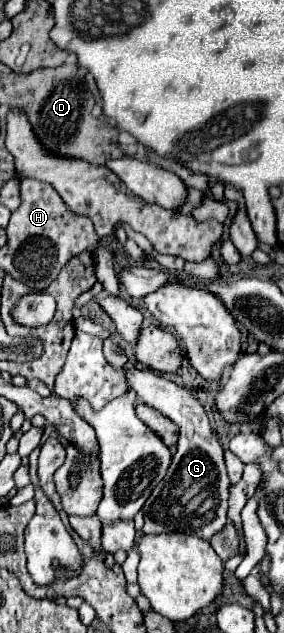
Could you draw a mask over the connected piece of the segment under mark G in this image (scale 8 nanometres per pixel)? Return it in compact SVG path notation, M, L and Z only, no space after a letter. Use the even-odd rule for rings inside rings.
M128 366L124 370L128 386L138 394L138 398L148 404L150 408L162 412L180 428L180 438L176 444L176 452L172 456L172 464L158 484L150 498L146 500L144 512L144 534L162 534L162 532L182 532L200 536L210 540L212 534L224 528L226 524L226 510L228 510L228 472L224 464L224 450L210 428L208 416L202 404L182 386L170 382L150 370L138 370Z

